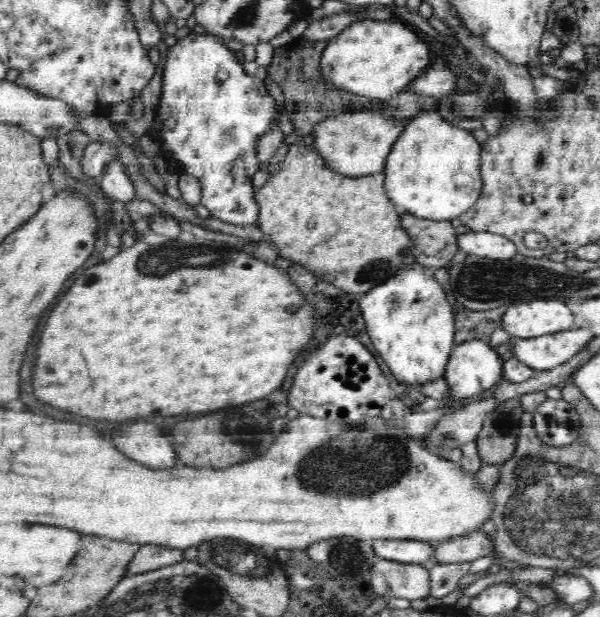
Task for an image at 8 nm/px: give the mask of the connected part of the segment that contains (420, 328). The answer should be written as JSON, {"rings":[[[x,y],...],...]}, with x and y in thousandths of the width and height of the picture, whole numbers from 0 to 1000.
{"rings":[[[692,426],[682,434],[670,434],[655,451],[627,460],[615,473],[602,478],[597,498],[625,567],[667,619],[678,626],[687,622],[708,626],[742,609],[743,593],[758,561],[758,519],[752,496],[742,486],[735,460],[725,457],[723,447],[708,444],[705,429]]]}

